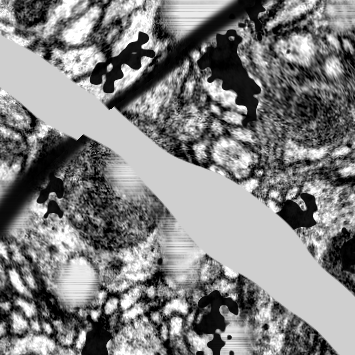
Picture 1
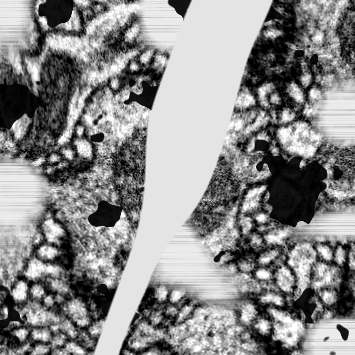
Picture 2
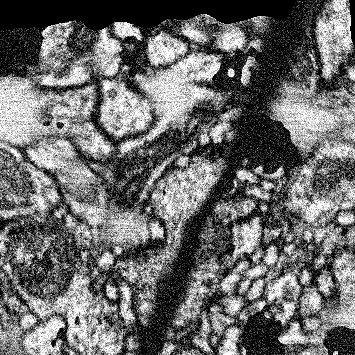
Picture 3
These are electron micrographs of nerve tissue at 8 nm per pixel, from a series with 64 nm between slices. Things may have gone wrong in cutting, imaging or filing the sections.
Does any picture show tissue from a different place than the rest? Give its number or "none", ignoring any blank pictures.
none

